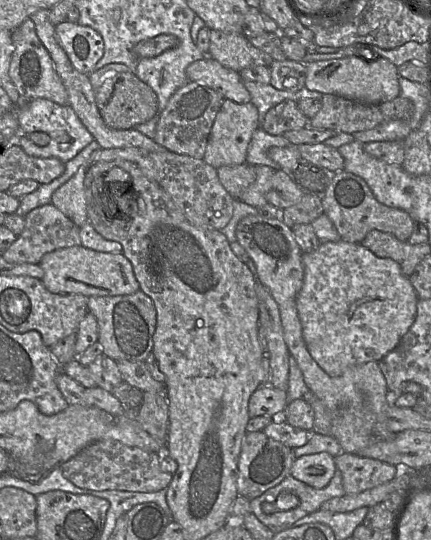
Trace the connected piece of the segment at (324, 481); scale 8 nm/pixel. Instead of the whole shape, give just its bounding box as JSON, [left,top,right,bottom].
[291,452,337,489]

